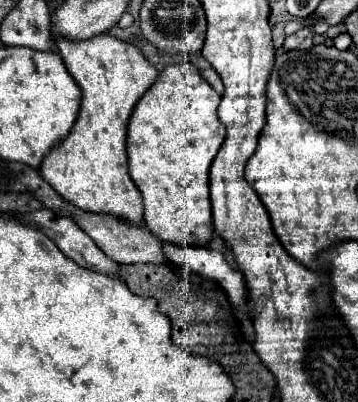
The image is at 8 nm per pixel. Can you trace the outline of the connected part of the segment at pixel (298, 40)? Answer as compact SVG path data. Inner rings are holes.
M305 27L293 35L287 35L281 49L283 51L295 51L295 49L309 49L311 45L313 45L313 31L309 27Z

